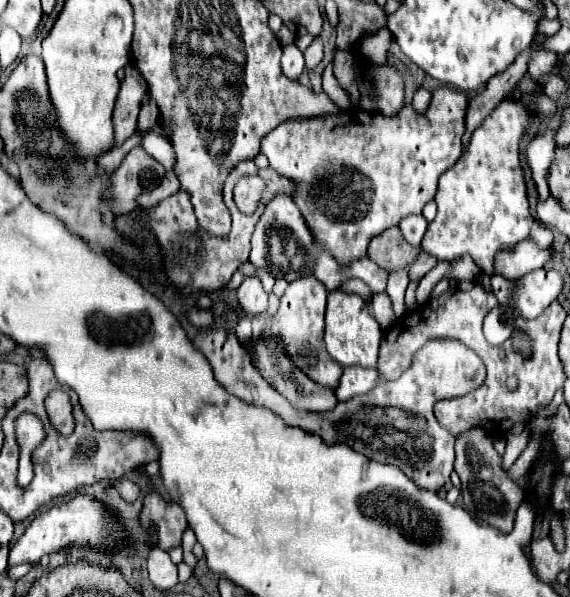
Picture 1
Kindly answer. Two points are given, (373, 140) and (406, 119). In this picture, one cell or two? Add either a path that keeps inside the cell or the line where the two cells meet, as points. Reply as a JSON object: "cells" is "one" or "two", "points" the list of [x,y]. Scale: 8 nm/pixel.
{"cells":"one","points":[[398,138]]}

